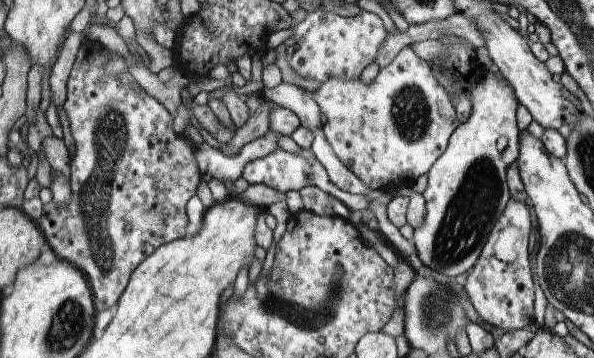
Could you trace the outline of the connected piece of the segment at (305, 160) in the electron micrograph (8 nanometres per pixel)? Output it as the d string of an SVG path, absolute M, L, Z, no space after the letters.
M279 149L268 154L265 158L254 160L249 162L245 166L243 172L243 178L249 184L266 184L273 187L275 190L282 193L289 192L289 190L301 191L305 187L317 186L321 190L325 190L327 194L339 199L349 210L365 210L369 208L369 200L365 195L355 195L353 193L343 191L337 184L333 184L328 169L324 164L313 154L312 149L302 150L300 154L291 154L285 150Z

